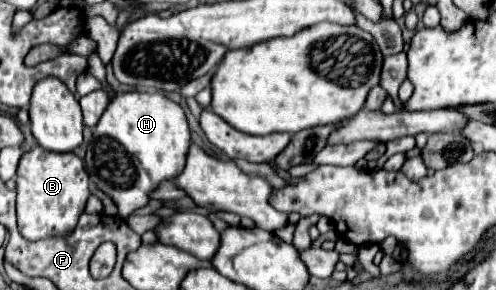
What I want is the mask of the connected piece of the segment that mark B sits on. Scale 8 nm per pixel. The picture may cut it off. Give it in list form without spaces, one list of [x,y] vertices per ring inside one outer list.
[[[36,146],[20,158],[18,174],[18,230],[26,240],[42,240],[48,236],[66,236],[74,230],[80,214],[86,208],[86,200],[90,196],[88,174],[84,170],[84,162],[74,154],[58,154],[48,152]]]

